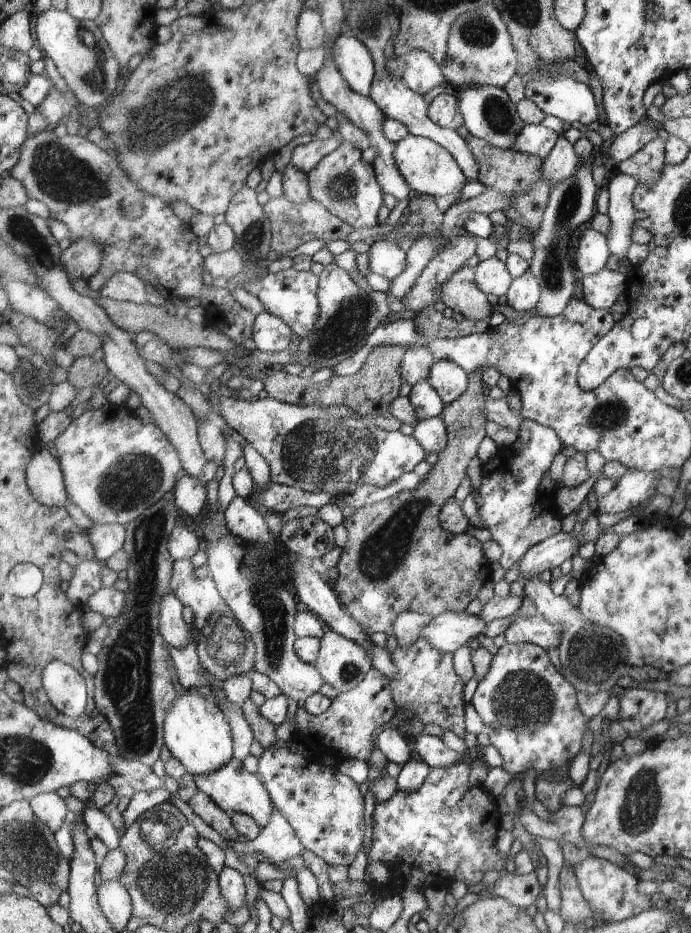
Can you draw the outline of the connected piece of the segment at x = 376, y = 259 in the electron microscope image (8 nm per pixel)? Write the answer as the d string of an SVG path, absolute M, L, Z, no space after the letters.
M376 240L367 253L371 272L388 280L395 279L406 268L407 255L396 243Z

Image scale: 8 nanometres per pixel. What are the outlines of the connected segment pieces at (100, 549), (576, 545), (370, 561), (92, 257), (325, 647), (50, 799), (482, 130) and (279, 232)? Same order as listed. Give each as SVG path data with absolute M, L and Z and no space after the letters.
M94 523L88 529L91 545L95 550L95 558L104 563L117 550L124 546L124 526L116 523Z
M560 531L546 540L534 545L519 560L520 580L538 575L544 570L560 566L564 560L572 559L582 546L582 536L574 531Z
M487 368L470 373L464 394L452 404L446 405L440 413L439 417L447 426L447 445L440 452L430 472L425 474L422 482L415 489L403 490L370 506L357 506L352 516L343 520L348 540L342 547L342 553L335 566L338 568L338 578L334 580L335 583L331 583L331 587L344 610L369 635L374 632L384 632L389 637L393 634L392 624L396 616L404 610L418 612L422 616L425 613L435 616L448 611L465 611L468 604L476 598L482 584L492 578L490 564L484 558L480 542L474 540L474 537L467 538L466 535L452 534L439 522L440 509L451 500L460 482L467 476L468 462L476 456L478 446L486 436L487 398L482 388L482 377Z
M76 239L60 255L60 262L69 279L82 278L88 280L102 266L103 247L88 239Z
M326 630L320 644L314 665L339 692L354 689L373 668L368 650L336 631Z
M40 793L29 800L36 818L55 833L58 829L66 826L64 816L68 812L64 799L56 793Z
M482 85L479 87L452 88L458 101L458 112L464 118L464 128L479 139L499 149L511 149L515 144L518 132L525 125L518 116L515 104L509 99L503 87Z
M284 194L279 198L271 197L263 206L263 211L272 224L272 250L286 253L292 252L308 240L349 240L354 226L344 222L340 217L328 212L322 204L310 198L305 203L293 203Z

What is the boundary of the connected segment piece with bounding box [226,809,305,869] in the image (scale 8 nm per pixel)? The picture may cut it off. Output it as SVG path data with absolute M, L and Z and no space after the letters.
M278 809L272 813L271 821L253 841L226 841L227 846L235 853L264 854L266 860L280 869L282 863L292 857L301 856L305 848L290 826L287 817L280 814Z

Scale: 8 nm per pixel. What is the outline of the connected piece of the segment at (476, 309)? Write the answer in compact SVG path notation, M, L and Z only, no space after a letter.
M467 264L441 286L441 300L453 312L478 322L489 320L495 309L475 282L475 268Z

